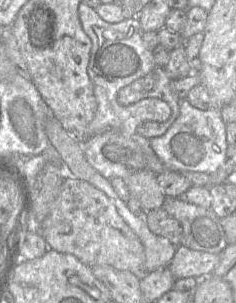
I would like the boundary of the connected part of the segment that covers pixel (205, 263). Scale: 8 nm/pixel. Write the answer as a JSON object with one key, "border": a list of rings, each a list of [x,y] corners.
{"border":[[[179,244],[168,267],[175,279],[203,279],[213,274],[218,262],[219,254],[198,251]]]}

